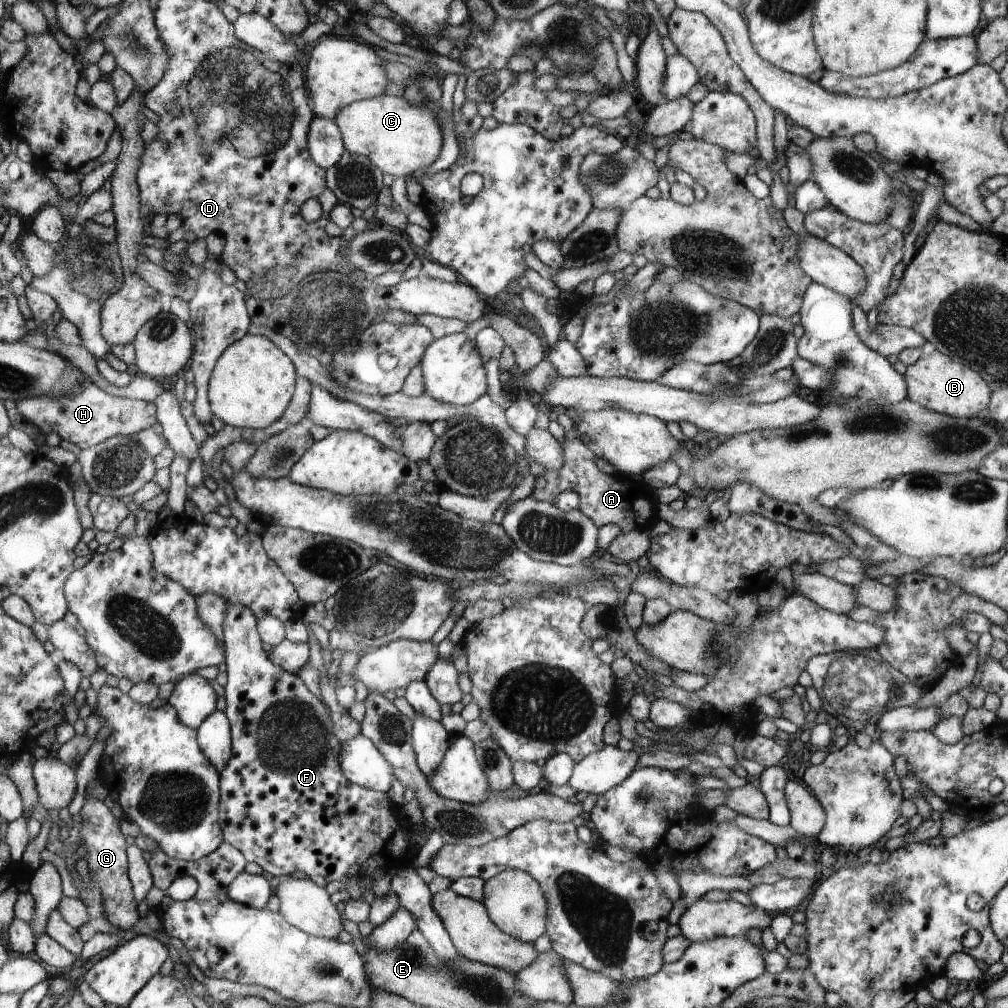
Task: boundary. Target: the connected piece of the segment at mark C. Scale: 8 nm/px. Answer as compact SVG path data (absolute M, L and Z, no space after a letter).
M382 95L353 102L337 114L334 122L340 129L345 148L353 153L367 156L383 174L392 174L396 177L410 175L421 167L428 167L436 162L442 148L441 124L433 110L424 103L413 103L404 97Z

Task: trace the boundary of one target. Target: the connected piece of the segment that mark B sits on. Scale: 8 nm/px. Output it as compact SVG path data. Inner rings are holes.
M937 350L924 354L913 365L907 366L904 375L908 382L908 399L952 418L978 416L981 410L987 408L991 399L990 386L977 372Z

